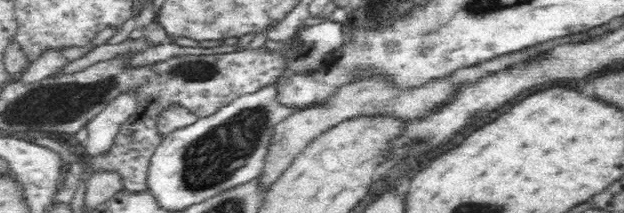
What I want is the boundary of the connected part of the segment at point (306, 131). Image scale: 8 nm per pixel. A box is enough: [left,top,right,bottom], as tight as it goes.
[257,77,455,192]

